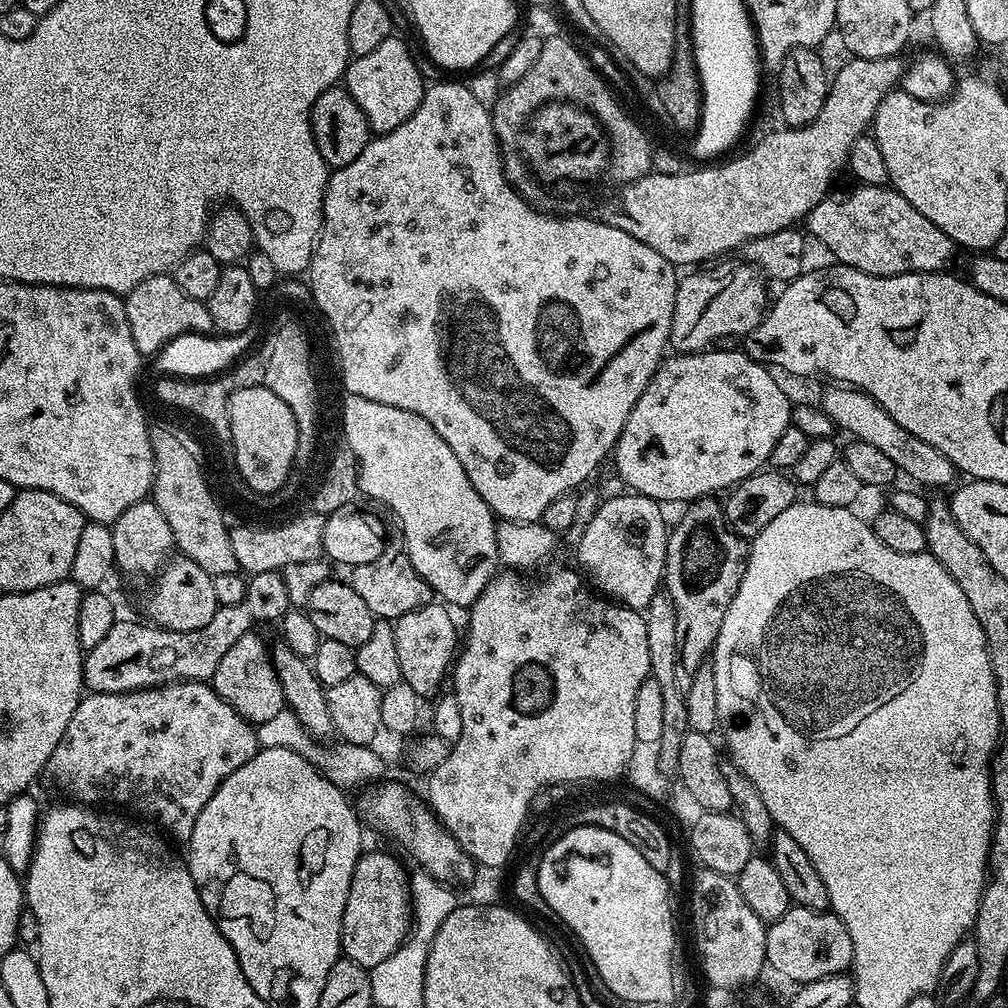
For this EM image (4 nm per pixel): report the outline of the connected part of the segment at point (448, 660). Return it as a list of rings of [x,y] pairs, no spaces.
[[[433,602],[402,614],[392,624],[394,642],[398,645],[398,666],[402,666],[401,681],[418,690],[421,698],[435,697],[441,691],[440,683],[443,680],[445,683],[458,652],[456,624],[447,611],[451,612],[443,603]]]

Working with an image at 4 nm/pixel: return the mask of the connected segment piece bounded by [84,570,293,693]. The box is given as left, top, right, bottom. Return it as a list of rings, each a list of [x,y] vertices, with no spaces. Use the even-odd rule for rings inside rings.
[[[266,570],[265,572],[255,573],[248,580],[248,589],[242,598],[242,602],[238,602],[234,606],[219,606],[214,618],[211,619],[206,626],[202,626],[198,630],[178,630],[159,628],[156,624],[151,622],[144,622],[139,624],[136,620],[124,620],[124,618],[117,619],[114,626],[110,626],[110,631],[106,633],[106,638],[102,638],[102,642],[98,642],[98,646],[87,649],[84,652],[84,686],[89,693],[93,692],[137,692],[140,688],[158,688],[162,684],[175,684],[178,680],[202,680],[205,682],[211,681],[214,670],[218,670],[218,662],[222,662],[222,657],[226,654],[226,650],[230,650],[230,646],[234,646],[234,642],[238,642],[238,638],[242,638],[242,634],[253,631],[257,626],[256,624],[264,624],[267,620],[278,622],[289,612],[293,607],[290,602],[290,594],[286,594],[286,582],[284,581],[283,571],[275,572],[274,570]]]

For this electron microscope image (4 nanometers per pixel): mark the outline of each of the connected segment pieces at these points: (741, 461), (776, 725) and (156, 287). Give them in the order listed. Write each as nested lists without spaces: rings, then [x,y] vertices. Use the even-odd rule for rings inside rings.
[[[705,350],[702,352],[686,352],[683,354],[672,354],[661,360],[656,367],[656,373],[652,380],[642,390],[634,410],[630,410],[630,418],[626,418],[626,426],[622,426],[622,434],[618,438],[614,449],[614,461],[616,460],[616,472],[629,484],[633,493],[649,496],[651,500],[665,502],[664,500],[688,500],[695,502],[704,496],[723,493],[733,486],[745,480],[747,476],[753,476],[761,471],[768,464],[770,450],[774,450],[774,442],[782,435],[782,430],[786,430],[792,422],[793,401],[788,401],[786,393],[780,389],[780,384],[767,372],[765,365],[759,360],[752,360],[747,352],[737,350],[737,352],[712,352],[716,350]]]
[[[797,502],[790,505],[788,511],[782,513],[780,519],[775,520],[770,528],[759,532],[751,541],[748,550],[748,565],[744,568],[742,582],[726,610],[726,618],[722,618],[722,630],[718,630],[716,647],[713,648],[710,657],[710,662],[714,666],[714,686],[718,690],[719,731],[724,732],[728,752],[732,755],[729,756],[731,761],[738,764],[740,772],[746,774],[750,782],[754,782],[758,794],[764,795],[766,806],[772,809],[773,817],[778,818],[779,831],[788,832],[790,838],[795,838],[798,846],[802,846],[802,850],[806,850],[806,854],[812,856],[814,867],[822,874],[822,882],[826,882],[826,894],[830,894],[831,911],[836,913],[836,917],[842,921],[850,934],[852,960],[860,960],[860,968],[864,968],[864,960],[872,960],[872,956],[880,956],[880,952],[920,952],[920,988],[924,991],[924,984],[928,984],[933,989],[937,987],[933,981],[933,975],[940,974],[954,946],[958,946],[958,942],[973,931],[976,915],[980,909],[980,899],[984,893],[984,885],[990,876],[992,829],[996,826],[996,801],[992,799],[990,769],[994,763],[994,753],[997,751],[995,750],[996,739],[1002,731],[1000,710],[996,704],[996,679],[992,673],[992,663],[988,657],[988,647],[986,638],[982,634],[982,626],[978,626],[978,618],[974,618],[974,610],[970,610],[970,602],[966,602],[966,594],[962,594],[962,586],[958,586],[958,582],[950,578],[948,571],[927,550],[918,554],[898,554],[897,556],[892,556],[892,550],[889,550],[888,556],[880,556],[880,572],[884,572],[884,580],[880,580],[880,584],[884,584],[884,588],[876,588],[876,584],[868,584],[866,570],[879,554],[880,544],[876,543],[876,535],[869,521],[867,519],[852,520],[852,514],[851,511],[837,510],[825,504]]]
[[[171,275],[151,276],[146,278],[146,282],[138,282],[134,290],[130,290],[123,297],[126,306],[126,322],[130,322],[130,334],[134,334],[134,346],[138,346],[141,357],[152,358],[160,352],[172,340],[177,340],[179,336],[189,334],[208,334],[213,331],[212,319],[207,303],[203,300],[195,300],[182,290],[178,290],[175,279]]]

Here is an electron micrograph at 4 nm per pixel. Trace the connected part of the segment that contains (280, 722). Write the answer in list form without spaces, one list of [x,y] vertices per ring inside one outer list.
[[[285,707],[274,718],[269,718],[267,722],[255,725],[256,742],[260,748],[285,748],[294,750],[294,754],[302,754],[306,762],[310,762],[323,774],[334,786],[345,790],[359,789],[373,782],[379,781],[385,775],[384,764],[380,761],[380,756],[375,752],[375,747],[362,744],[346,744],[335,742],[321,742],[308,733],[298,722],[298,718],[292,711]]]

